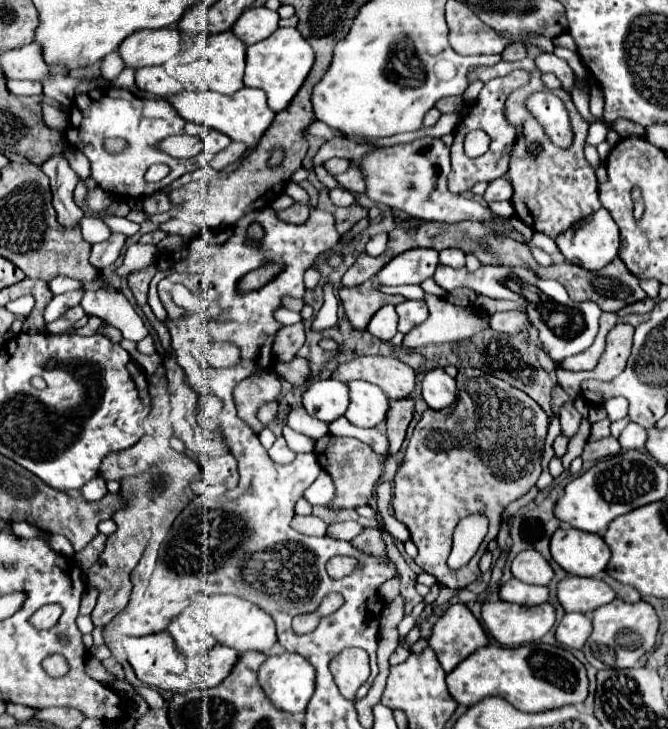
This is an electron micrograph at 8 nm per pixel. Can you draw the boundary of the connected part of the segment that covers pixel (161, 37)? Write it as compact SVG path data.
M178 29L164 31L136 31L118 47L126 67L140 69L150 65L164 65L172 55L182 51L184 39Z

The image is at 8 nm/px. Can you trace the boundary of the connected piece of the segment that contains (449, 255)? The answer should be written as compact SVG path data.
M444 249L440 251L440 263L450 265L450 267L464 267L464 251Z

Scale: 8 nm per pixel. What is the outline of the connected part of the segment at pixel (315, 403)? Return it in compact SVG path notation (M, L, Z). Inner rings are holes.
M324 379L312 383L304 393L302 393L302 405L304 409L320 419L320 421L334 421L344 415L348 407L348 387L346 383L340 383L336 379Z

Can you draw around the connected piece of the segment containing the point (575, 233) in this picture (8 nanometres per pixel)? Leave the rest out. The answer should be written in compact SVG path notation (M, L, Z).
M602 207L600 211L596 211L588 219L582 219L580 223L572 225L568 231L560 233L556 237L556 245L562 251L562 255L566 257L566 261L570 261L574 265L580 265L588 271L598 271L618 255L618 245L620 245L618 225L614 223L612 215Z

